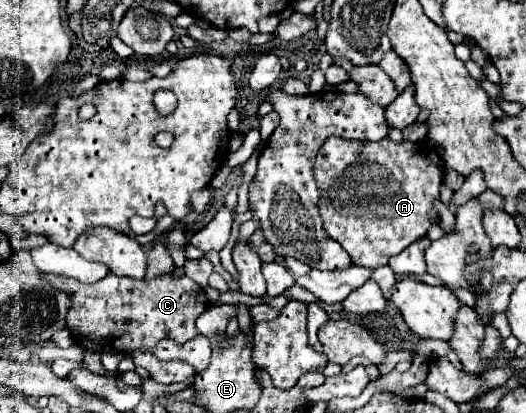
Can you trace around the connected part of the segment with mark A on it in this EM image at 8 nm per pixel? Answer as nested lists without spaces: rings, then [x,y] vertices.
[[[329,138],[315,158],[313,174],[319,188],[319,214],[325,232],[343,246],[353,264],[379,268],[385,266],[391,256],[399,254],[427,234],[431,226],[427,210],[431,210],[433,200],[439,198],[439,188],[443,184],[443,162],[437,150],[409,140],[397,144],[389,138],[383,138],[381,142],[345,142],[341,138]]]

